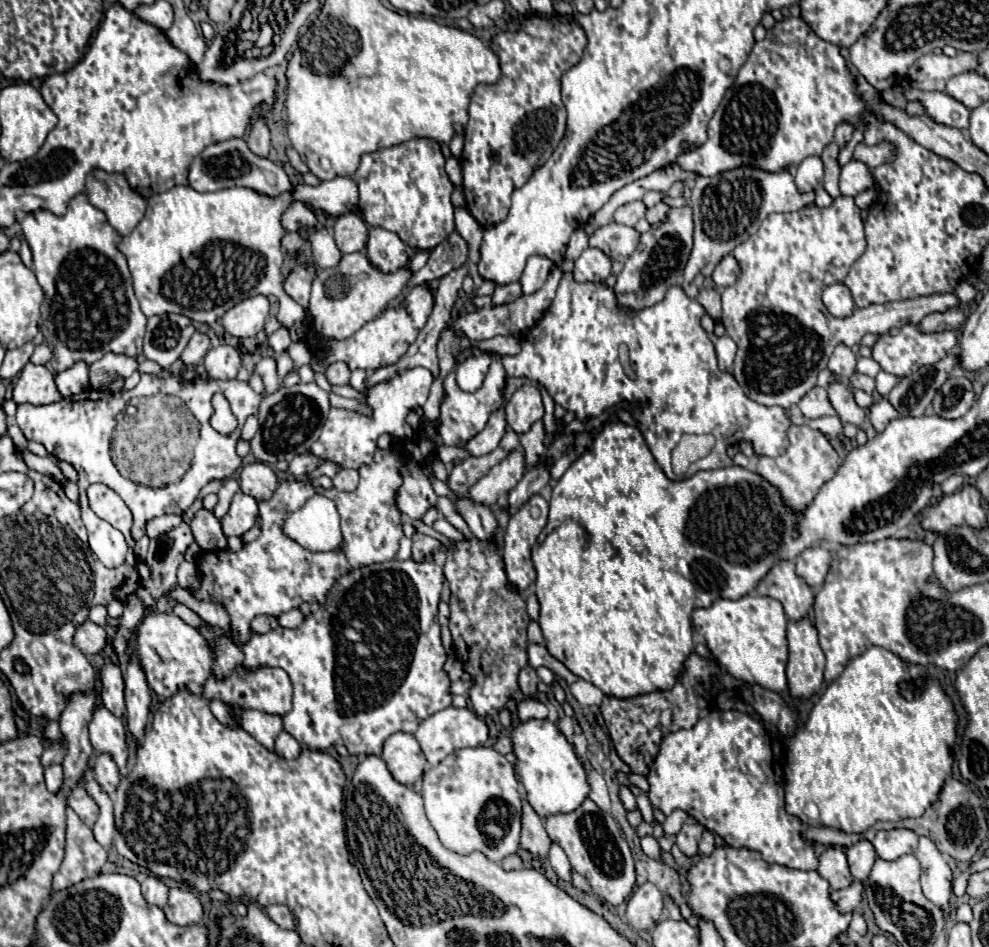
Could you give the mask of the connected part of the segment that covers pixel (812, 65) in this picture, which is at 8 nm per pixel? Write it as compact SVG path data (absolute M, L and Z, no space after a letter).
M788 18L768 30L762 42L754 44L738 78L724 94L708 124L708 140L698 150L682 154L676 162L684 170L698 172L700 176L716 176L740 166L752 166L764 172L784 172L796 168L808 156L822 154L824 146L832 142L838 124L848 122L858 126L866 112L872 110L856 96L856 74L842 54L842 48L820 40L802 18Z

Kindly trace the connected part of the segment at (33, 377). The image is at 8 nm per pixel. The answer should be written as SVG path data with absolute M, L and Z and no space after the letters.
M28 362L14 386L14 402L16 404L30 402L34 406L42 406L42 404L54 404L60 400L62 396L48 368Z

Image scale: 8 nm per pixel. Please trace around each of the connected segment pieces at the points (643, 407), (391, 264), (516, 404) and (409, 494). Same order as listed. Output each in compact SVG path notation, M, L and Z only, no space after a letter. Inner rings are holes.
M564 274L556 292L556 298L552 300L550 310L544 314L544 320L540 320L532 330L528 330L522 336L522 352L516 356L502 356L504 368L508 376L526 376L528 380L538 380L546 386L550 396L556 404L562 408L578 414L576 418L580 422L600 416L604 410L620 404L630 402L638 404L640 410L632 410L632 416L644 434L644 440L648 448L652 450L656 462L660 462L662 470L670 480L684 480L694 476L702 470L716 470L730 466L732 460L728 458L726 450L732 444L732 436L740 430L744 440L750 440L754 444L754 452L758 456L780 456L788 448L788 428L792 426L790 420L790 408L772 406L766 408L762 404L750 402L748 396L744 396L740 384L736 384L734 376L726 370L718 368L716 350L710 342L706 330L702 328L700 320L704 316L704 308L698 300L690 300L682 288L674 286L668 290L662 302L642 310L642 312L628 312L620 310L616 306L616 296L612 288L606 288L604 284L578 284L572 274ZM620 344L628 346L628 360L630 366L624 368L618 356ZM682 434L714 434L716 446L714 450L694 464L690 464L686 476L676 476L672 470L672 450L680 442Z
M370 228L366 256L374 268L384 274L392 274L408 266L410 248L396 236L396 232L384 228Z
M532 384L520 386L506 402L506 422L516 434L524 434L530 426L544 416L540 390Z
M414 460L404 462L402 474L404 474L404 486L396 496L398 508L402 514L410 516L412 520L420 520L430 508L438 506L438 496L428 476Z

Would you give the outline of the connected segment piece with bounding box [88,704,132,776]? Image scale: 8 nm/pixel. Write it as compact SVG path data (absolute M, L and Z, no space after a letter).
M102 704L94 710L92 722L88 726L90 730L90 742L94 750L108 752L112 760L116 760L120 774L128 776L130 772L130 744L128 744L128 728L124 720L116 718L112 712L108 712Z

